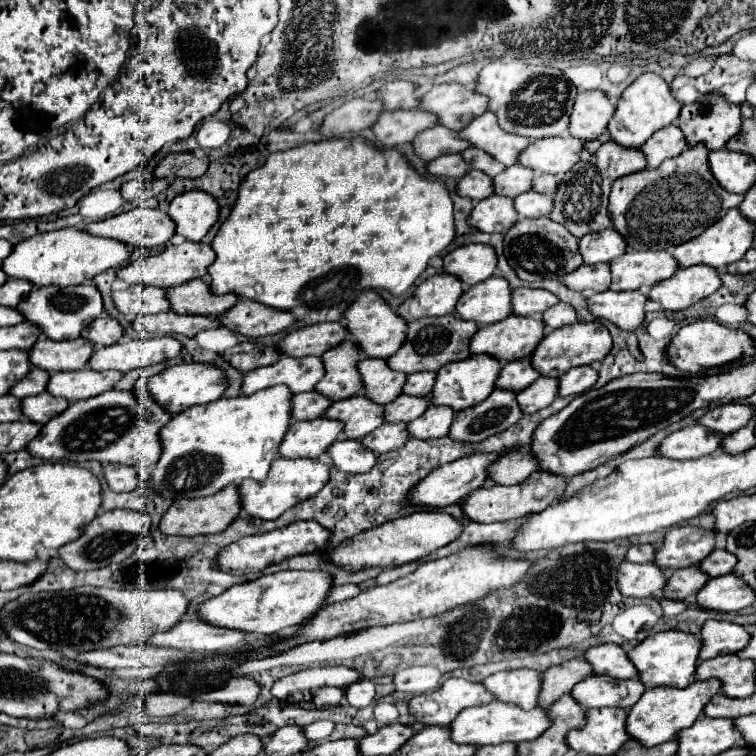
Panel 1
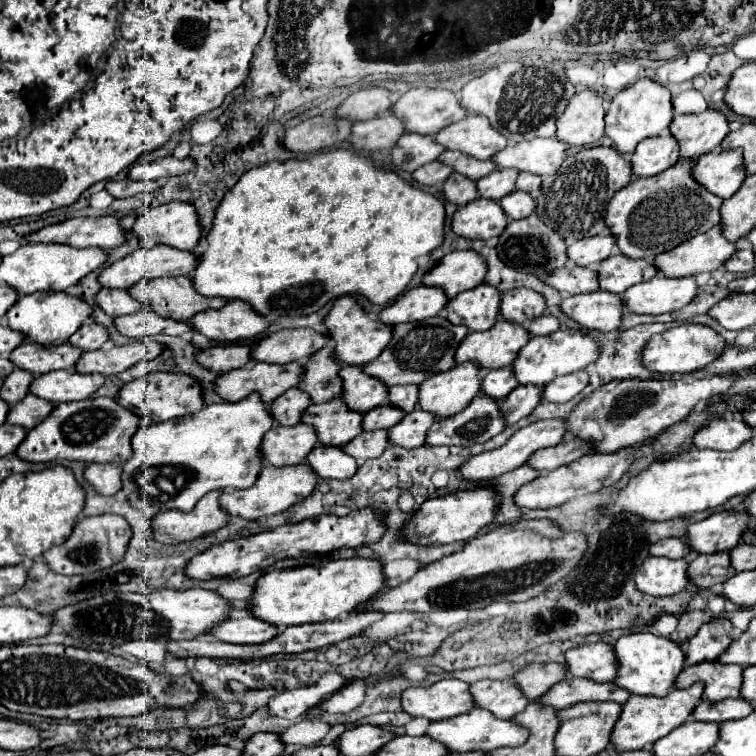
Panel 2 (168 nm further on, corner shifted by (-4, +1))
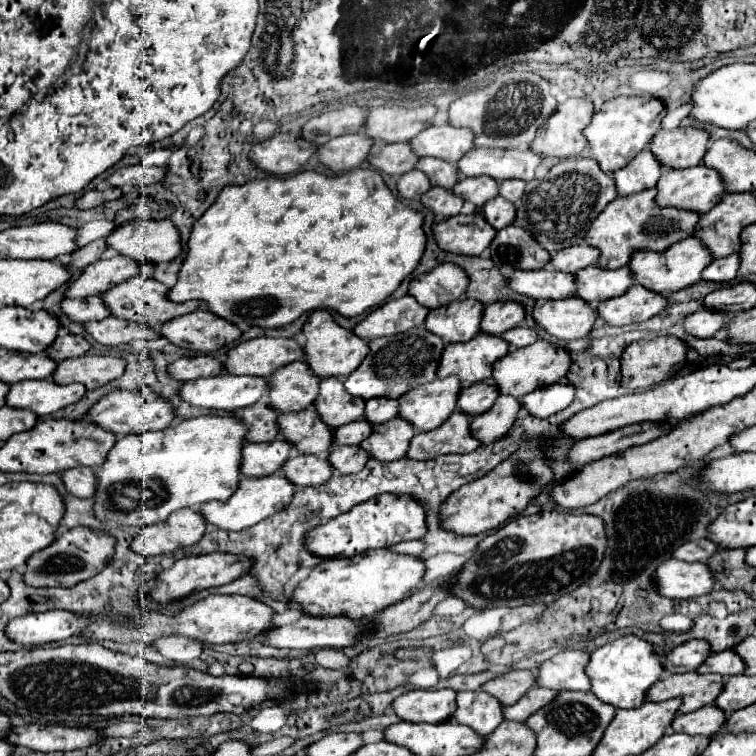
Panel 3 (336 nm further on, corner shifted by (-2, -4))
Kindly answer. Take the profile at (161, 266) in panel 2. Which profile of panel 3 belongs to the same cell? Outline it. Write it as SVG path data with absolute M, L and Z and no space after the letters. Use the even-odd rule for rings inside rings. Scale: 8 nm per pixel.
M114 256L110 260L98 260L88 264L82 274L72 280L64 292L64 298L86 298L100 294L114 284L128 280L128 276L148 274L148 268L142 264L134 264L134 260L126 260L124 256Z

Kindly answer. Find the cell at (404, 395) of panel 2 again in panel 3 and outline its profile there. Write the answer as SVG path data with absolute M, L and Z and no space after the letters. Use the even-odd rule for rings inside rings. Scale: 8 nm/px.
M366 400L362 418L370 424L384 424L396 418L396 400Z

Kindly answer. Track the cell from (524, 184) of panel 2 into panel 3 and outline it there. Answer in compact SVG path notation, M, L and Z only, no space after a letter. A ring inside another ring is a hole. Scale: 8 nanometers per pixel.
M502 180L498 184L498 194L508 202L516 202L522 196L524 186L526 186L526 182L522 182L522 180Z

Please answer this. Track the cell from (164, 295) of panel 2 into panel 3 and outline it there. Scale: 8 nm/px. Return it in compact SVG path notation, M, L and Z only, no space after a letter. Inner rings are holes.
M136 274L130 280L124 280L124 282L116 284L114 288L102 292L100 298L104 300L104 304L108 306L112 316L122 318L122 320L130 320L130 322L138 322L138 324L142 324L144 328L150 328L150 330L158 330L162 322L146 322L146 320L164 320L166 322L166 320L172 320L176 316L194 312L198 308L206 308L204 304L198 304L198 302L174 304L174 302L166 300L166 292L168 292L168 288L162 282L158 282L158 280L154 280L146 274Z

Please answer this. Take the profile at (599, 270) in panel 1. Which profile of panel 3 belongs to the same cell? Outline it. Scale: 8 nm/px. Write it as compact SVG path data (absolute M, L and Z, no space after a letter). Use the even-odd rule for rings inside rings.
M554 268L540 270L514 270L506 278L508 288L534 300L566 298L574 294L574 274L558 272Z

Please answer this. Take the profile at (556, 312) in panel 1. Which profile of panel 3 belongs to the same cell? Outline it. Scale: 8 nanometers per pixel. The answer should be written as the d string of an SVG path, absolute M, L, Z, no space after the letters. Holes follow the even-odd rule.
M516 326L516 328L508 330L508 332L504 332L502 338L514 348L524 348L524 346L534 344L538 340L538 334L534 330L530 330L530 328L526 328L526 326Z

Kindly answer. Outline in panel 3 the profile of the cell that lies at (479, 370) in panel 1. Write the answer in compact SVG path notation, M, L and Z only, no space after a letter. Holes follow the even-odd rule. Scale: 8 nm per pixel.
M456 376L436 378L430 384L410 388L398 398L398 418L420 432L434 430L456 410L460 382Z

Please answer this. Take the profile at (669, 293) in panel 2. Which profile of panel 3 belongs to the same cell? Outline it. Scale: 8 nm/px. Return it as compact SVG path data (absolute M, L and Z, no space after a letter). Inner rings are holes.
M632 284L622 296L604 300L596 306L598 318L610 326L626 326L644 322L666 308L666 298L638 284Z

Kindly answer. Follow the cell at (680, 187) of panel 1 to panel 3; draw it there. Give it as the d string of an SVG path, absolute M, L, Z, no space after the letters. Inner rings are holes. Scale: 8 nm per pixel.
M656 190L638 192L638 196L618 196L612 200L600 216L592 222L590 230L586 232L586 244L600 250L598 266L616 270L620 266L626 266L630 260L630 254L634 250L654 250L662 252L670 248L676 240L692 236L694 224L698 222L696 212L686 212L678 208L658 208L654 204Z

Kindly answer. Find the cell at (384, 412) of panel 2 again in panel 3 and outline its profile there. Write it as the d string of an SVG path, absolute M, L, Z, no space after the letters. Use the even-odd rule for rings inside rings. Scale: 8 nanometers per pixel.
M354 420L350 424L344 424L342 428L334 430L334 442L332 448L336 446L358 446L366 436L370 436L372 426L366 424L366 420Z

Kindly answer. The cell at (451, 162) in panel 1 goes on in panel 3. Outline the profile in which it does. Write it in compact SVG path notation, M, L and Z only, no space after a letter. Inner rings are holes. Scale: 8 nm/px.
M410 170L398 178L396 188L402 198L416 198L416 196L422 196L430 188L430 180L426 180L424 172Z

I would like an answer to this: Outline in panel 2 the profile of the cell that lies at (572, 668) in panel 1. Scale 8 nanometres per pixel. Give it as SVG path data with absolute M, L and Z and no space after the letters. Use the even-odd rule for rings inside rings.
M530 663L522 671L518 671L514 677L516 677L516 683L520 683L520 689L524 691L524 695L528 695L530 701L536 701L542 695L546 695L550 691L550 687L560 683L566 675L568 675L566 665Z

